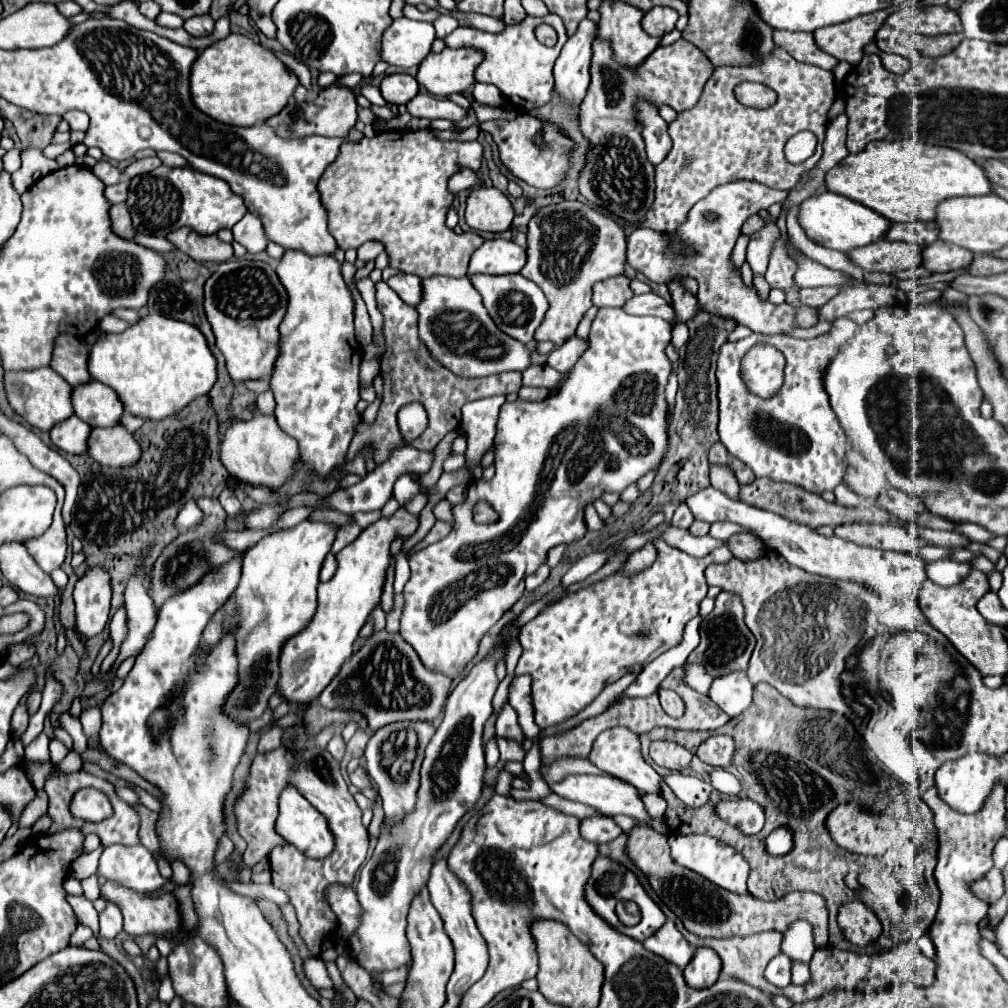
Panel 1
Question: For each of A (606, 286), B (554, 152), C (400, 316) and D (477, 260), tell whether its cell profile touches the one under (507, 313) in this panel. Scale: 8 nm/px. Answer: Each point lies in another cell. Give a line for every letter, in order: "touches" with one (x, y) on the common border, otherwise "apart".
A: apart
B: apart
C: apart
D: touches (493, 274)

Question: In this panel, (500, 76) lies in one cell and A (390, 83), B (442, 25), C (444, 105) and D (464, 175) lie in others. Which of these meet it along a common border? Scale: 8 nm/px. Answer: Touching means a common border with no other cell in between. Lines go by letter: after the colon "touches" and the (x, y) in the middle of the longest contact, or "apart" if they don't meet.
A: apart
B: touches (451, 32)
C: apart
D: apart

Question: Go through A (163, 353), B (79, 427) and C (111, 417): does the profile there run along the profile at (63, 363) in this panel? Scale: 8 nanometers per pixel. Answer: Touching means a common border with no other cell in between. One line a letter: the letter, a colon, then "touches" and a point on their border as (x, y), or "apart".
A: touches (86, 364)
B: apart
C: touches (83, 383)

